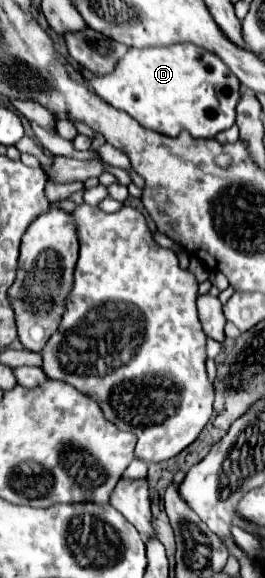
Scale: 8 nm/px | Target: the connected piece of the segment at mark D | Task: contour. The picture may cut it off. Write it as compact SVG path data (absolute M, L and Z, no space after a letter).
M174 44L164 48L140 48L140 50L130 48L112 74L100 76L92 74L86 68L80 68L80 72L94 86L96 94L100 94L102 100L106 100L118 110L128 112L134 120L138 120L140 126L172 138L178 136L182 130L188 130L188 134L194 138L214 138L218 132L230 128L236 118L236 104L240 100L238 78L216 54L198 48L194 44Z

